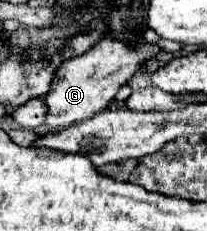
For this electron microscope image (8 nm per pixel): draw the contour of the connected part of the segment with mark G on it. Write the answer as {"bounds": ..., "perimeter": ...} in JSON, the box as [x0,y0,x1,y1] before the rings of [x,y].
{"bounds":[43,37,159,131],"perimeter":[[[107,37],[99,41],[99,45],[93,45],[87,53],[65,61],[59,67],[59,73],[51,83],[51,89],[43,97],[47,105],[45,125],[51,131],[59,131],[59,129],[65,129],[67,125],[75,125],[103,111],[113,101],[119,87],[125,85],[125,81],[141,67],[141,63],[157,53],[159,49],[149,43],[143,43],[139,49],[135,49]]]}

